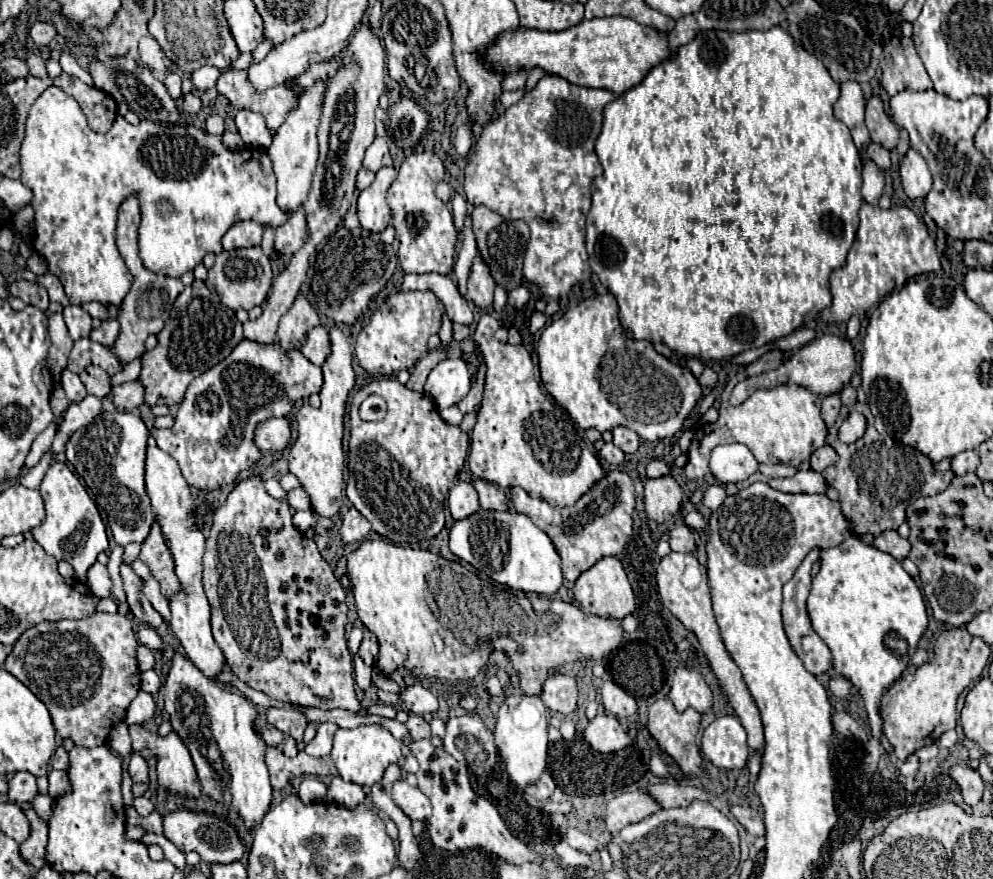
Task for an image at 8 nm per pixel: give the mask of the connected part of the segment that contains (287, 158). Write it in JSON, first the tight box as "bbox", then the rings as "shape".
{"bbox":[268,81,326,211],"shape":[[[316,81],[312,87],[302,91],[296,99],[296,105],[288,111],[284,125],[280,125],[280,129],[276,131],[274,141],[268,149],[268,155],[274,163],[274,173],[278,179],[278,205],[282,209],[296,211],[308,197],[312,173],[318,159],[316,129],[320,125],[320,109],[324,105],[324,93],[326,93],[324,81]]]}

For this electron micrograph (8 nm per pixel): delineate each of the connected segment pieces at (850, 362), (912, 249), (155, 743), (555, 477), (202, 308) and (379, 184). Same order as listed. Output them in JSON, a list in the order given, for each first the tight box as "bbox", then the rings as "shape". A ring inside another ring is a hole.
[{"bbox":[730,335,856,405],"shape":[[[822,335],[822,337],[806,343],[798,353],[794,353],[794,355],[792,355],[786,363],[782,363],[778,369],[740,381],[740,383],[734,387],[734,391],[732,391],[730,403],[732,403],[732,405],[740,405],[740,403],[744,403],[744,401],[748,399],[748,395],[750,395],[754,389],[774,387],[774,385],[778,385],[778,383],[782,383],[782,381],[802,385],[802,387],[810,389],[812,393],[824,397],[824,395],[828,395],[828,393],[840,391],[846,383],[850,383],[850,377],[852,377],[852,373],[854,373],[854,367],[856,367],[856,361],[854,361],[854,349],[852,349],[850,341],[848,341],[848,339],[842,339],[842,337],[836,337],[836,335]]]},{"bbox":[820,203,940,323],"shape":[[[864,203],[860,209],[860,227],[846,265],[830,275],[832,305],[826,307],[820,317],[826,323],[842,323],[852,315],[864,317],[866,311],[890,295],[896,285],[900,289],[908,279],[938,269],[940,261],[936,245],[908,207],[880,209],[878,205]]]},{"bbox":[130,725,200,797],"shape":[[[130,725],[132,749],[140,751],[148,747],[158,757],[158,783],[160,787],[186,797],[200,795],[200,783],[186,745],[176,733],[158,737],[146,731],[142,725]]]},{"bbox":[468,313,604,505],"shape":[[[484,313],[474,331],[474,341],[488,369],[482,407],[470,435],[468,467],[472,475],[500,487],[518,485],[532,497],[540,497],[550,505],[572,505],[604,477],[604,469],[598,457],[588,451],[568,413],[542,391],[534,377],[534,363],[526,347],[514,347],[494,339],[494,326],[500,325],[501,322],[490,313]]]},{"bbox":[138,279,242,407],"shape":[[[196,279],[174,301],[172,313],[158,333],[158,345],[142,355],[138,381],[144,385],[144,403],[150,407],[180,403],[192,379],[220,363],[242,337],[242,323],[236,319],[234,311],[222,305],[218,295],[212,293],[204,281]]]},{"bbox":[358,167,396,233],"shape":[[[382,167],[376,173],[376,179],[372,181],[372,185],[360,191],[358,217],[364,229],[380,233],[390,223],[392,215],[388,209],[386,193],[388,193],[388,185],[392,185],[394,179],[396,179],[396,171],[392,167]]]}]

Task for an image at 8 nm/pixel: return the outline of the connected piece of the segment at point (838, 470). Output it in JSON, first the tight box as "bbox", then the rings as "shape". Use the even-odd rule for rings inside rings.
{"bbox":[822,403,954,535],"shape":[[[866,403],[844,405],[840,417],[828,429],[826,443],[832,445],[832,449],[838,453],[838,463],[824,469],[822,477],[828,481],[828,485],[838,489],[842,511],[848,519],[852,519],[856,535],[864,535],[864,533],[878,535],[886,529],[898,529],[906,521],[906,507],[912,501],[944,491],[954,477],[952,471],[944,471],[944,473],[934,471],[932,461],[926,455],[922,455],[918,449],[880,435],[874,429],[874,417]],[[848,411],[860,411],[868,421],[868,429],[864,437],[852,445],[842,443],[838,439],[838,427],[842,419],[848,415]]]}

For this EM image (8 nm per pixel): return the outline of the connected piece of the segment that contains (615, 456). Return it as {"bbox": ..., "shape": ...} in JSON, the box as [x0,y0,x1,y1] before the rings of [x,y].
{"bbox":[600,443,624,465],"shape":[[[604,443],[604,447],[600,449],[600,455],[610,463],[610,465],[622,465],[624,461],[624,451],[620,447],[616,447],[614,443]]]}

